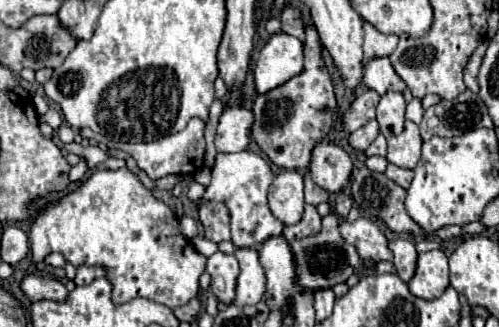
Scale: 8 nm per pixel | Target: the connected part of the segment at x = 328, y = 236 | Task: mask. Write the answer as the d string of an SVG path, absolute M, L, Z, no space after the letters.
M329 214L323 218L321 232L315 236L307 236L301 240L291 242L291 250L297 260L297 274L299 274L299 284L307 286L309 292L315 292L319 288L329 288L337 282L345 282L353 272L361 268L361 258L355 250L355 246L347 244L341 234L339 234L339 220L335 214Z

